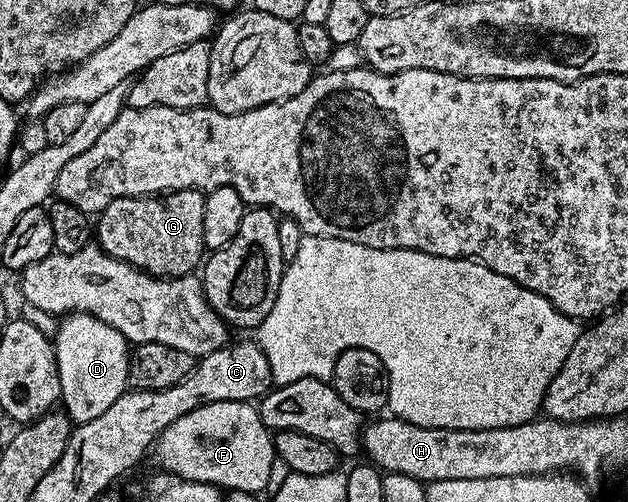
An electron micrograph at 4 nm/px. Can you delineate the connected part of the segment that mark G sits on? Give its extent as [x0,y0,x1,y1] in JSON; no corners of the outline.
[97,190,205,278]

